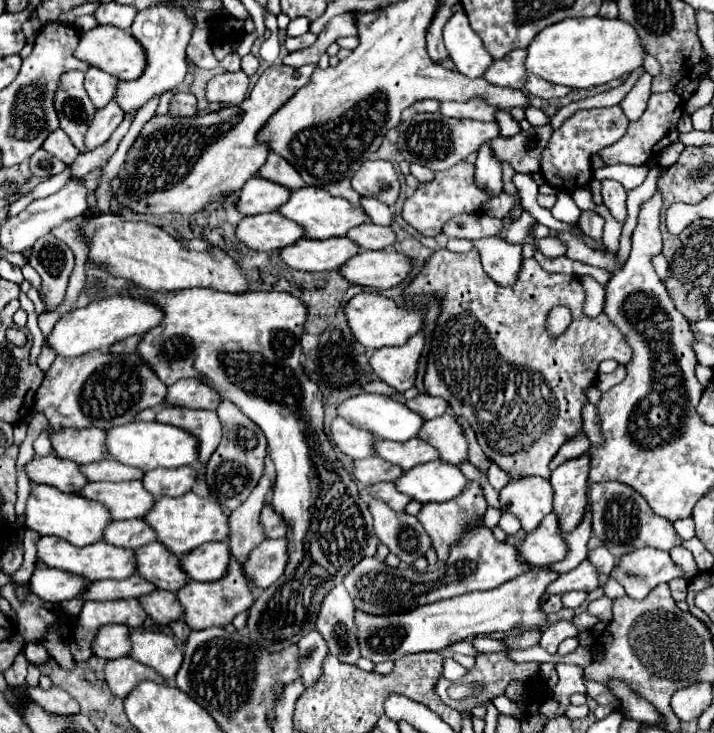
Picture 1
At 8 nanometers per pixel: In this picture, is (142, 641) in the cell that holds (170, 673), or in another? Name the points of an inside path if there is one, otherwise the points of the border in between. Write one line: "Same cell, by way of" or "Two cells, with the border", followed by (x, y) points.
Same cell, by way of (162, 652)

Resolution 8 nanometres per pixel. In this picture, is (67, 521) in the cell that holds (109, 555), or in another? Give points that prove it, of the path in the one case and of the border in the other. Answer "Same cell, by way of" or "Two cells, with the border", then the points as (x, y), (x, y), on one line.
Two cells, with the border (41, 536), (58, 537), (58, 539), (68, 541), (68, 543), (71, 543), (76, 547), (85, 547), (91, 545), (92, 543), (97, 543), (103, 540)

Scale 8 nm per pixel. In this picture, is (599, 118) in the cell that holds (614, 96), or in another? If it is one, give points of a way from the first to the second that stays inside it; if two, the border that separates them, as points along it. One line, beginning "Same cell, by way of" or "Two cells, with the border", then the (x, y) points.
Two cells, with the border (553, 130), (558, 130), (566, 119), (569, 119), (578, 111), (619, 105)

